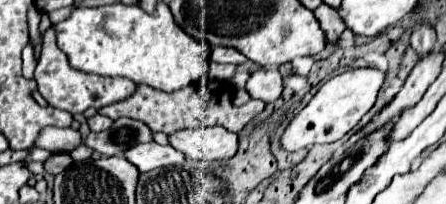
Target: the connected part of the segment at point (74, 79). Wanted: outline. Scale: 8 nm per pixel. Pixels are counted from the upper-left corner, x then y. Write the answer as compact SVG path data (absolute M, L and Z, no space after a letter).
M50 26L44 32L44 44L42 44L42 52L40 52L40 60L38 60L34 78L38 82L38 92L46 98L46 102L50 106L68 110L72 114L84 114L84 110L88 110L90 106L102 108L102 106L126 100L128 96L132 96L132 92L136 92L136 84L132 84L132 80L76 72L68 64L68 56L64 56L64 52L60 52L60 48L56 44L56 28L54 26Z

